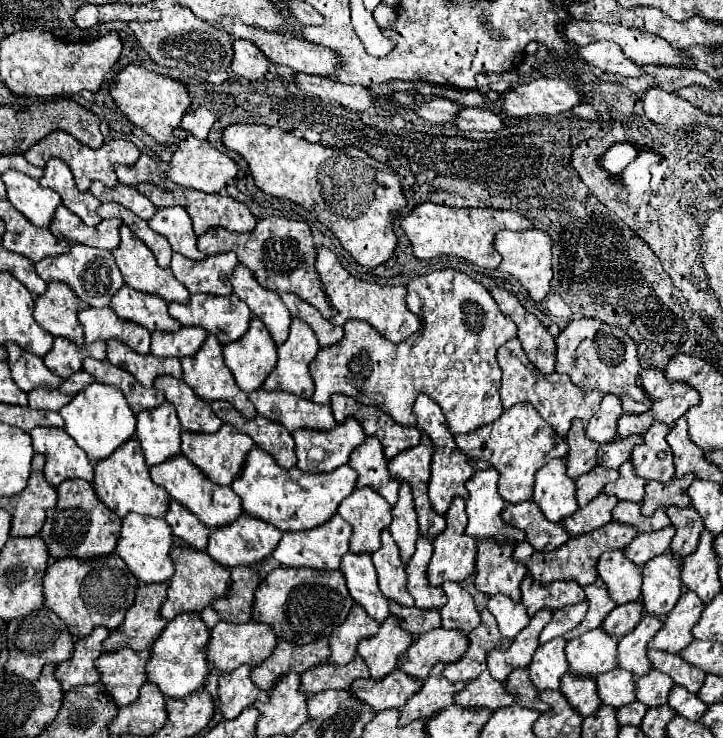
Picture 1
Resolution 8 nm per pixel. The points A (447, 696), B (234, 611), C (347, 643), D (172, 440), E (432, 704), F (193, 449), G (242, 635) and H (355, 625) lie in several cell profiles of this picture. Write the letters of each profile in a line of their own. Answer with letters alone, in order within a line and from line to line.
A E
B
C H
D
F
G

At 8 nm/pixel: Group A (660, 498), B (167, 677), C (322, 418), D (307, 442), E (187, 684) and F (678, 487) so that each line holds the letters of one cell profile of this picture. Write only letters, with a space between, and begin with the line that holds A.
A F
B E
C
D

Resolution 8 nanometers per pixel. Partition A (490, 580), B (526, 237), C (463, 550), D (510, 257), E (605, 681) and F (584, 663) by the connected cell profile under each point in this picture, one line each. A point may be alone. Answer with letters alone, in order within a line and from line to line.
A
B D
C
E
F

